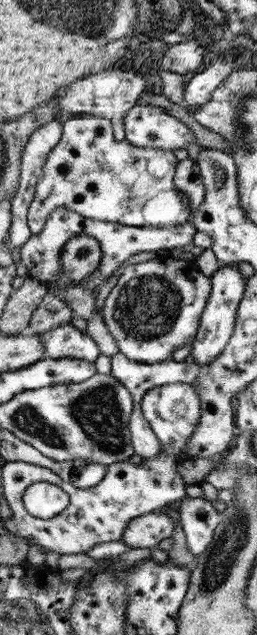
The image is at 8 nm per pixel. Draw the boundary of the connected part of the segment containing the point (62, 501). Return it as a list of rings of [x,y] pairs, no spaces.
[[[38,482],[26,487],[24,505],[34,518],[48,520],[62,513],[68,504],[68,493],[53,483]]]

